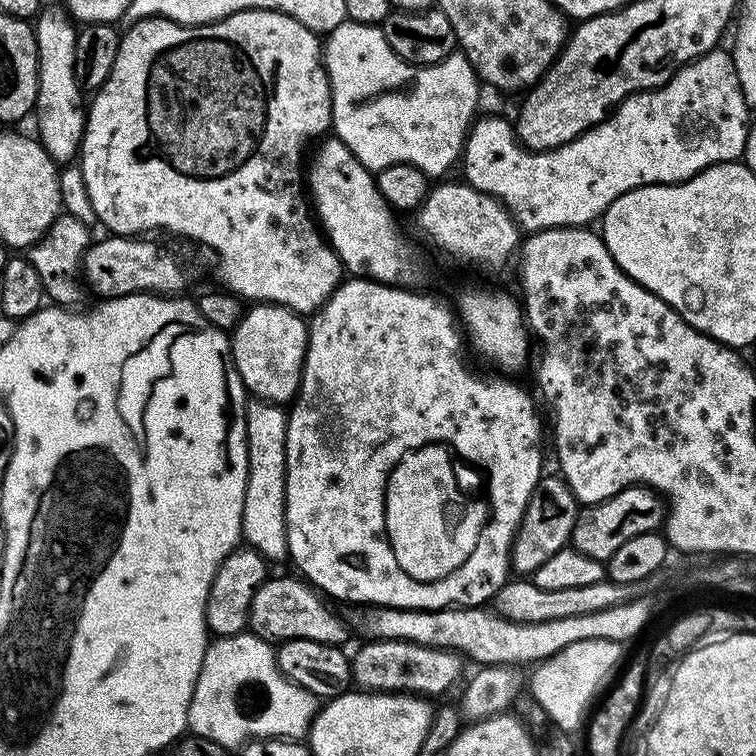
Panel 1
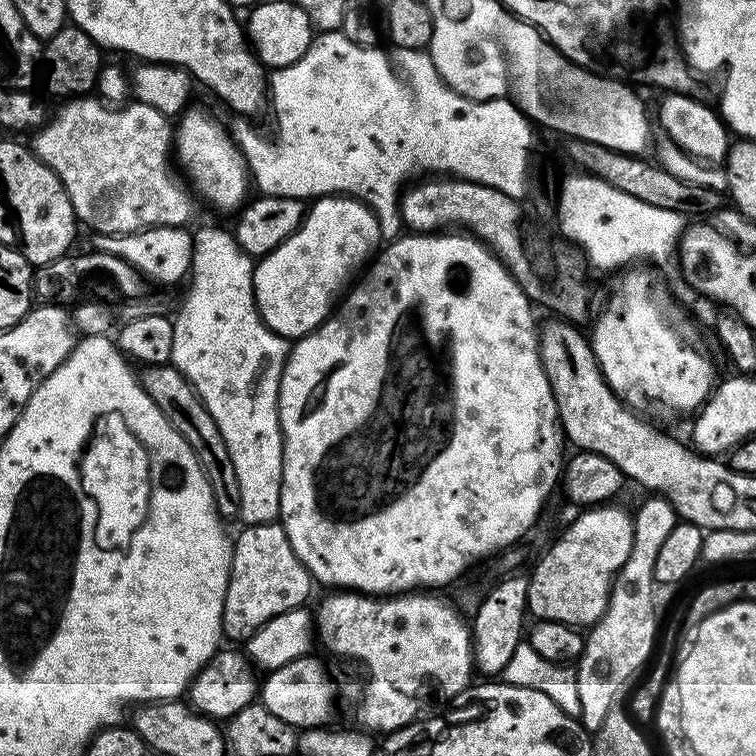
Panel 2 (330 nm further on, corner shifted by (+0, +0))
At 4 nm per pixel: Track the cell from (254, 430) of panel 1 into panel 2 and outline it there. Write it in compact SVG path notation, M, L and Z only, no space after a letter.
M204 226L192 234L192 256L189 269L188 292L184 302L175 313L172 329L174 330L174 341L171 347L171 364L179 369L181 373L192 383L192 387L200 396L200 400L206 405L208 413L214 418L223 441L226 442L226 450L230 453L230 462L234 462L234 474L238 474L238 490L240 491L240 515L239 519L245 525L249 524L271 524L279 517L280 499L282 498L282 466L284 465L284 435L280 433L279 396L281 374L284 372L285 362L288 360L290 342L287 337L280 336L265 326L257 310L256 299L253 294L253 270L255 268L253 259L244 252L235 235L231 231L224 231L214 226Z

